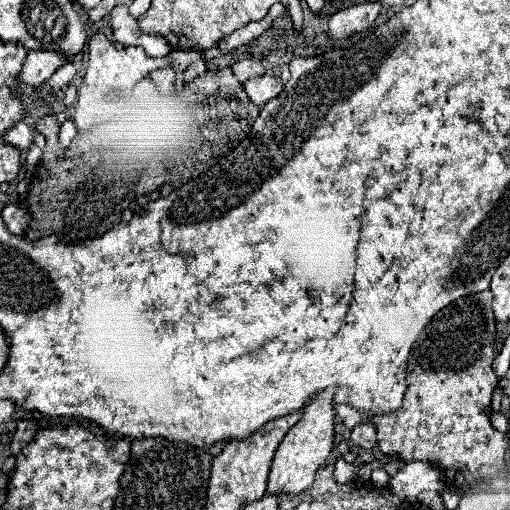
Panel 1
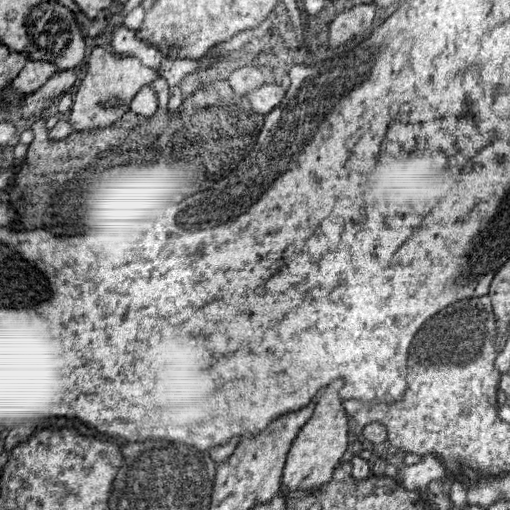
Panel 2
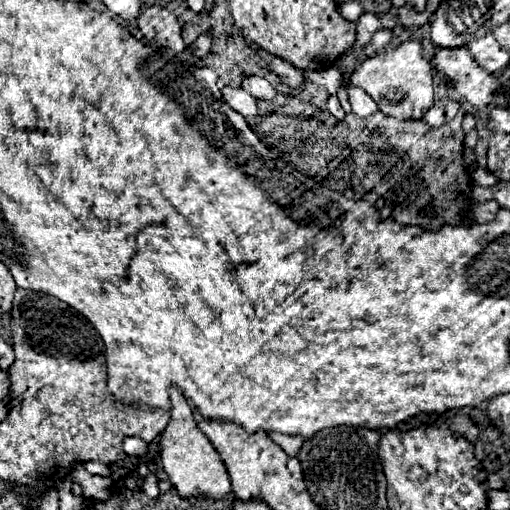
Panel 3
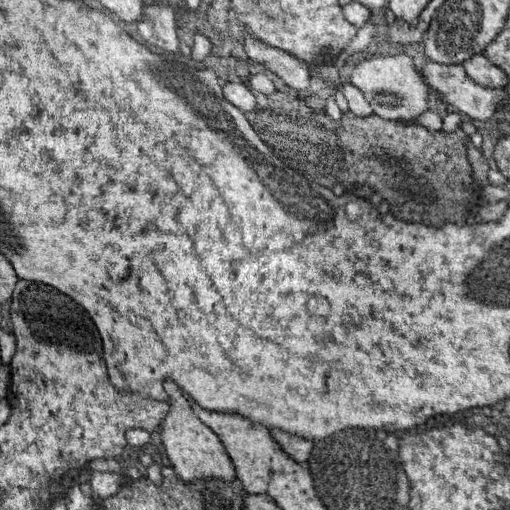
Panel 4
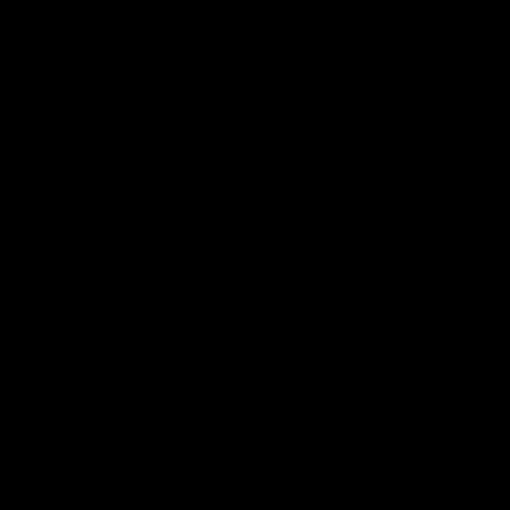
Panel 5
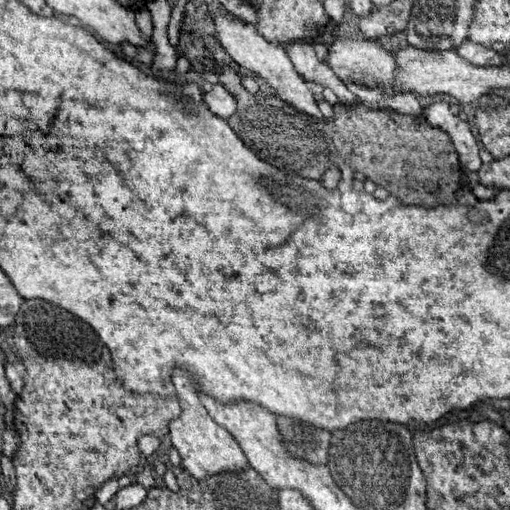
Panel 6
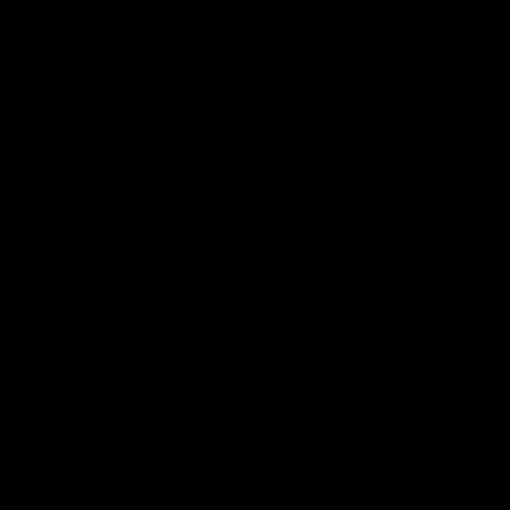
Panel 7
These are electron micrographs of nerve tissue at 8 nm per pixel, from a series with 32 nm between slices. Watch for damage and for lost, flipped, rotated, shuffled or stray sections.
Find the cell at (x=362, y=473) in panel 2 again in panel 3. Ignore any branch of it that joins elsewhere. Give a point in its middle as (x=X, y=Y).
(x=149, y=485)

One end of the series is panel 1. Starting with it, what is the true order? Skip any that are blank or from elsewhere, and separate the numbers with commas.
1, 2, 3, 4, 6

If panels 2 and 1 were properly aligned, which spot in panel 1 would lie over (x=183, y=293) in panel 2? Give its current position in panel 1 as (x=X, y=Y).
(x=179, y=297)

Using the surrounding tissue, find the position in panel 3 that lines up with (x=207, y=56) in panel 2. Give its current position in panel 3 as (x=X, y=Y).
(x=292, y=71)

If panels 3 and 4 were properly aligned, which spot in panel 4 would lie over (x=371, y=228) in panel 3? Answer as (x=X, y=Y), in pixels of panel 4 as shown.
(x=368, y=224)

